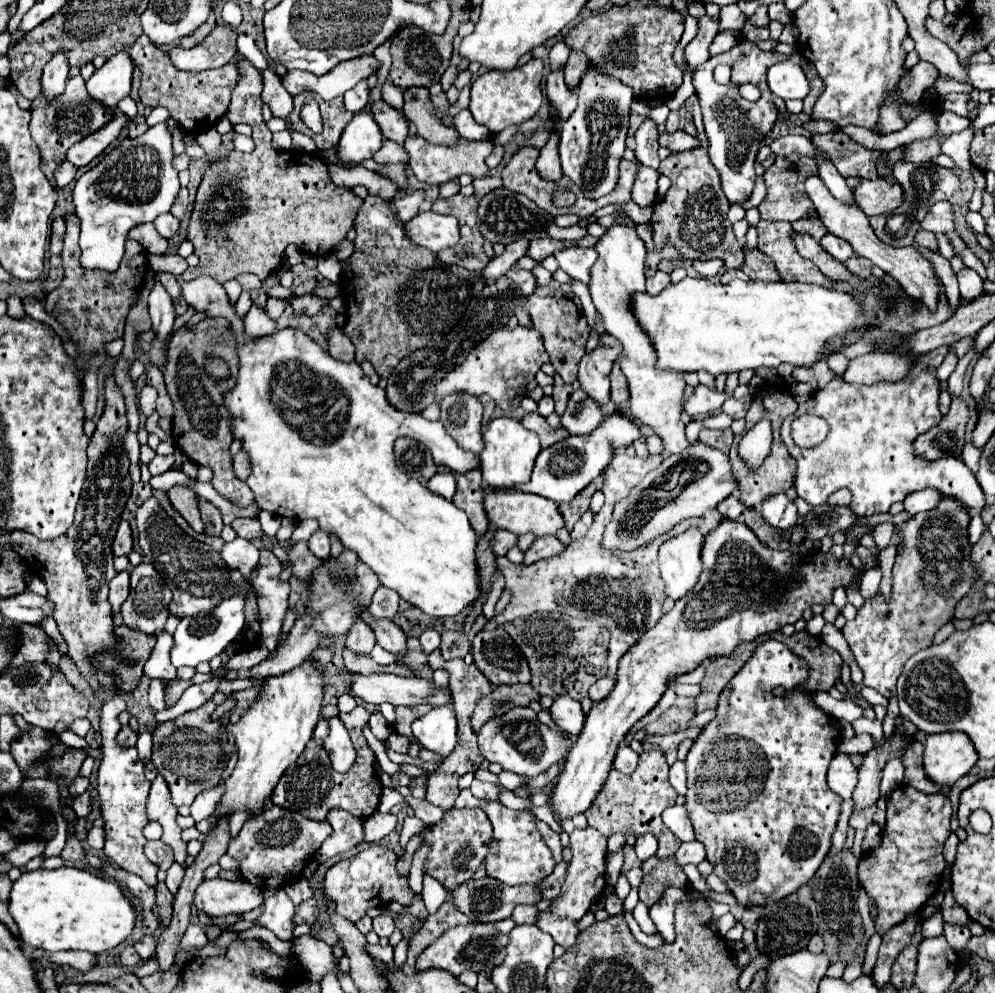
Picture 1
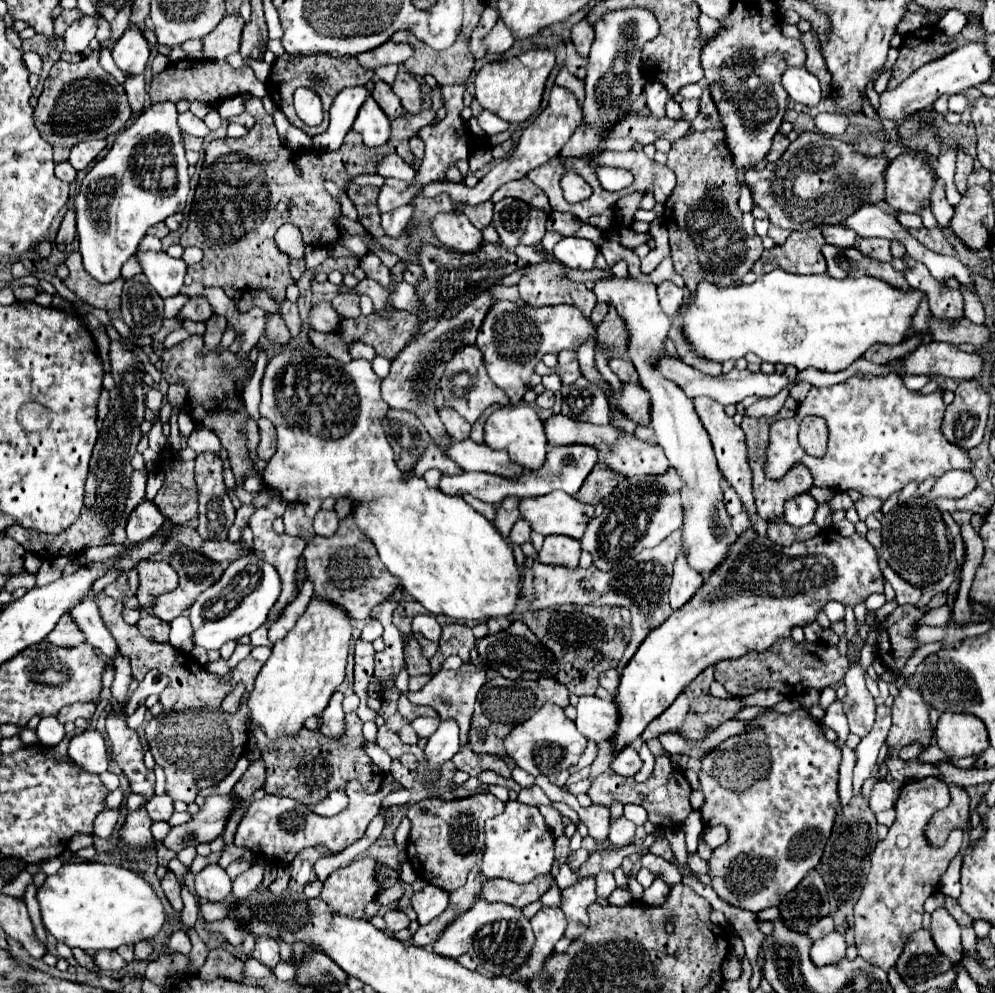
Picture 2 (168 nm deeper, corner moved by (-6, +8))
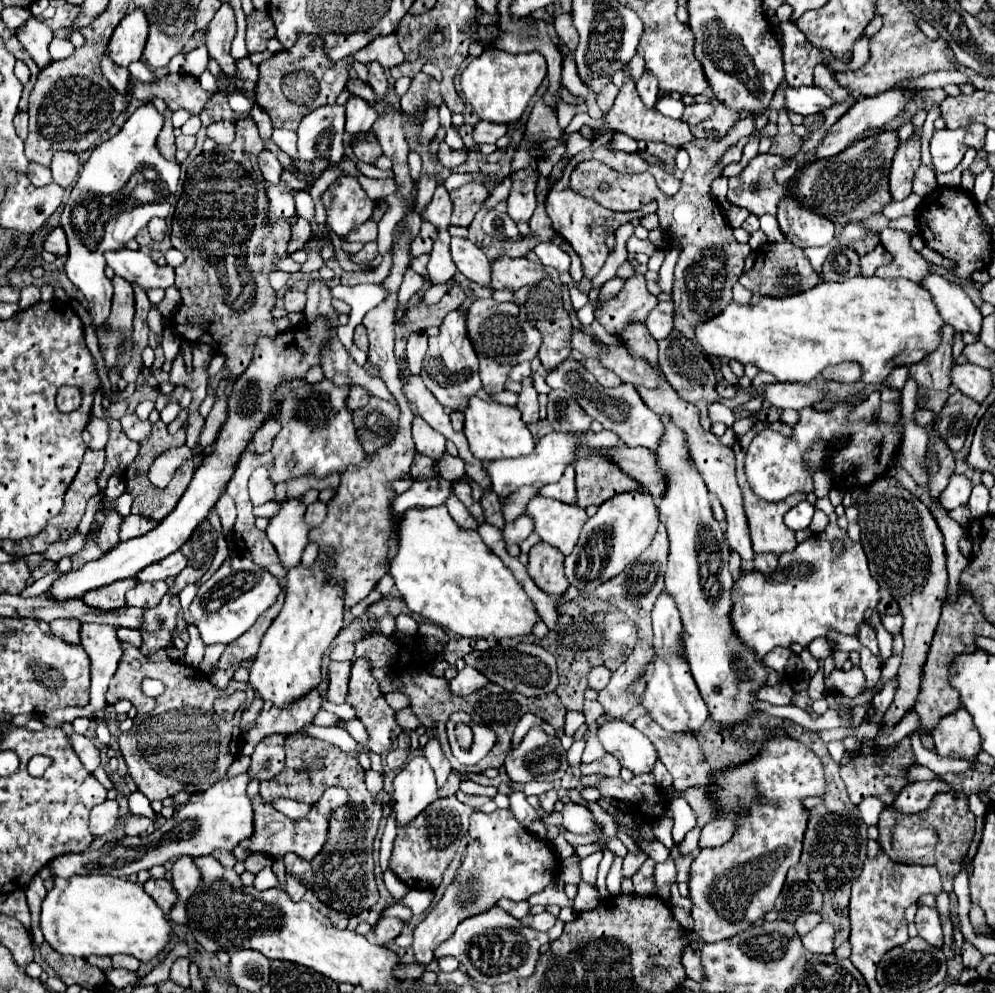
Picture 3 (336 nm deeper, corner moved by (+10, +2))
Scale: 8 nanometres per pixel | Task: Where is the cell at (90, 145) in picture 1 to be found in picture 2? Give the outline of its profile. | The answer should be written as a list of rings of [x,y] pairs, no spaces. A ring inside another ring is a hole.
[[[92,140],[92,142],[80,142],[72,148],[70,152],[70,164],[80,172],[80,170],[86,170],[92,160],[102,152],[102,148],[106,146],[104,140]]]

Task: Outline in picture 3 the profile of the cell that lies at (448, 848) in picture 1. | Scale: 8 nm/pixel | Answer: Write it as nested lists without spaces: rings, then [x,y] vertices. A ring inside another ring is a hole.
[[[454,796],[438,798],[428,806],[418,818],[410,820],[406,826],[398,826],[394,840],[390,868],[408,886],[418,890],[436,890],[442,884],[442,874],[458,852],[462,838],[468,834],[468,818],[476,810],[458,802]]]

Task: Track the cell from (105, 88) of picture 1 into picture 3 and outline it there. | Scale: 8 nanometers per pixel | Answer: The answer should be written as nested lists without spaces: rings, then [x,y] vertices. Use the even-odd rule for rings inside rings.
[[[134,8],[116,26],[116,30],[110,38],[108,54],[110,54],[112,62],[128,68],[132,62],[140,60],[146,36],[148,36],[148,20],[140,8]]]

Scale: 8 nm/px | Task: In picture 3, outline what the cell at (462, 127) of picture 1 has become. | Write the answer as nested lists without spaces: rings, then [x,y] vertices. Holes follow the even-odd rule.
[[[480,120],[474,130],[472,130],[472,136],[474,136],[474,142],[476,144],[494,144],[498,138],[502,138],[504,134],[508,132],[508,126],[506,124],[494,124],[494,122],[484,122]]]

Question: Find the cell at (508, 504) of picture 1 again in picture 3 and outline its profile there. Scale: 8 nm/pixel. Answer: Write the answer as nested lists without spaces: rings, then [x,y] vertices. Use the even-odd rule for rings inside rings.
[[[536,496],[526,506],[526,516],[534,522],[534,532],[556,546],[564,556],[572,552],[576,538],[580,536],[580,526],[588,520],[586,512],[576,504],[562,504],[552,498]]]

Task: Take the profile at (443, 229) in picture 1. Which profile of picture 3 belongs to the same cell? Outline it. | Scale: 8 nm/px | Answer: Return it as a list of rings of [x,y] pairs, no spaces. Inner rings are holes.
[[[452,238],[450,254],[456,268],[470,280],[478,282],[480,286],[490,286],[490,264],[484,252],[470,242],[468,238]]]

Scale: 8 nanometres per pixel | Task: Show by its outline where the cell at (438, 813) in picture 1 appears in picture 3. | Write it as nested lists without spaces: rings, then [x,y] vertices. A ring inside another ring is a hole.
[[[494,810],[490,814],[476,812],[470,820],[470,840],[466,858],[458,870],[456,880],[448,886],[442,900],[426,914],[424,922],[414,930],[414,954],[418,962],[432,962],[434,948],[452,936],[458,922],[472,914],[480,914],[496,904],[500,898],[528,900],[530,894],[540,892],[546,884],[556,880],[558,860],[544,840],[534,838],[522,828],[510,810]]]

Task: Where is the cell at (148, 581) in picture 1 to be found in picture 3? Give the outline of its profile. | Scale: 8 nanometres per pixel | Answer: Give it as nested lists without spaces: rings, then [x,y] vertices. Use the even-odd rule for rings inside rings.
[[[138,582],[136,588],[132,588],[126,594],[126,604],[140,606],[140,608],[152,608],[162,600],[166,592],[168,592],[166,582]]]

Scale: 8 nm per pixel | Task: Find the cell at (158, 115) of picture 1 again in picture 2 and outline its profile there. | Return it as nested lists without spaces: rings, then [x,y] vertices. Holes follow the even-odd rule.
[[[184,112],[178,115],[178,126],[182,128],[182,132],[190,134],[190,136],[200,136],[200,138],[206,138],[208,136],[208,126],[196,118],[192,112]]]

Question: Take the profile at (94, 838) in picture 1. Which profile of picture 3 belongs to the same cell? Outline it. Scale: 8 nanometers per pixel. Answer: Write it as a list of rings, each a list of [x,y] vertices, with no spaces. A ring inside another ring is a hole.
[[[106,800],[90,812],[90,832],[94,836],[102,836],[114,828],[116,820],[118,820],[118,802]]]

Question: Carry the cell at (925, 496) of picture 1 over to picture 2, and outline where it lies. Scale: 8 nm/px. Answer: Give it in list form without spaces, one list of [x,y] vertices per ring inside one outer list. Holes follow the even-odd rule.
[[[950,470],[944,476],[938,478],[936,486],[932,488],[928,500],[932,502],[938,496],[944,498],[964,498],[966,494],[970,494],[974,488],[978,486],[976,478],[972,472],[960,472],[960,470]]]

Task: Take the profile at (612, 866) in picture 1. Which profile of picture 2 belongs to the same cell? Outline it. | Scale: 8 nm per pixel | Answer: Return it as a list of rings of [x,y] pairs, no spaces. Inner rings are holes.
[[[620,816],[616,820],[610,820],[608,838],[618,846],[626,846],[626,844],[632,844],[634,830],[636,830],[636,826],[630,820],[626,820],[624,816]]]

